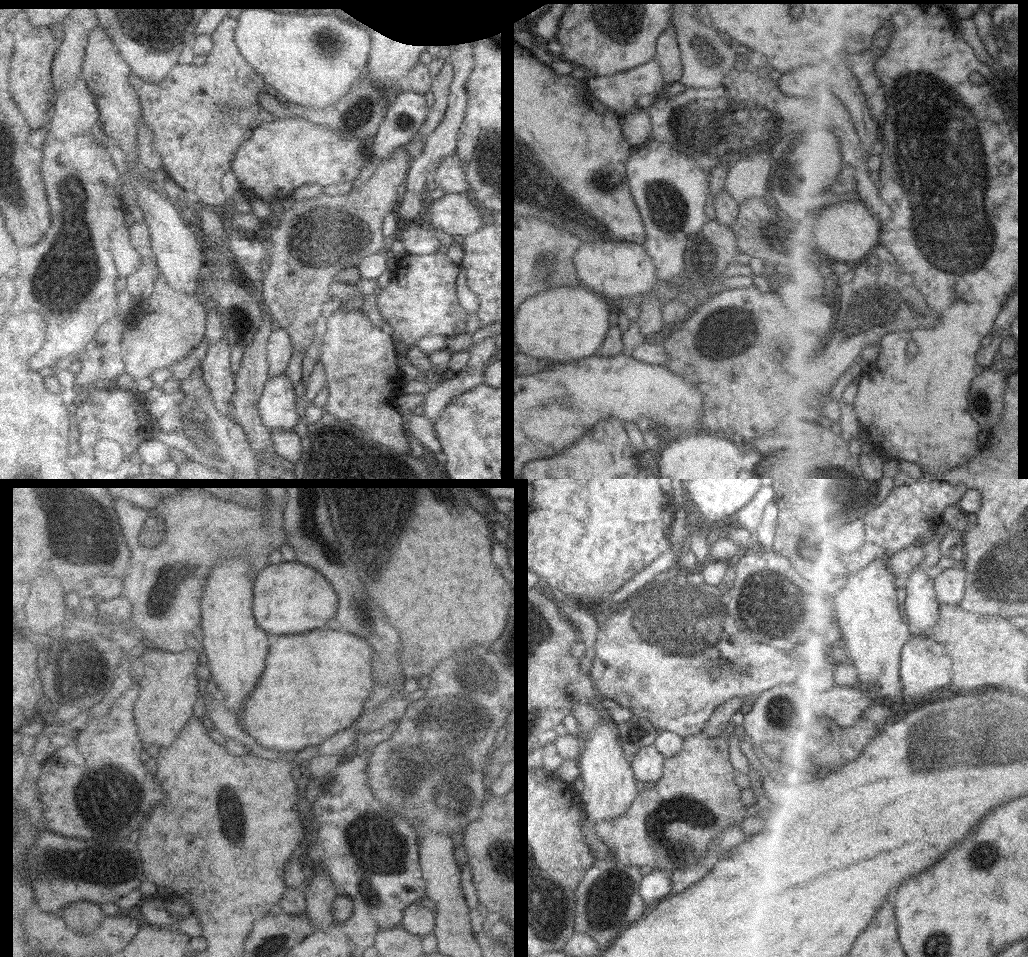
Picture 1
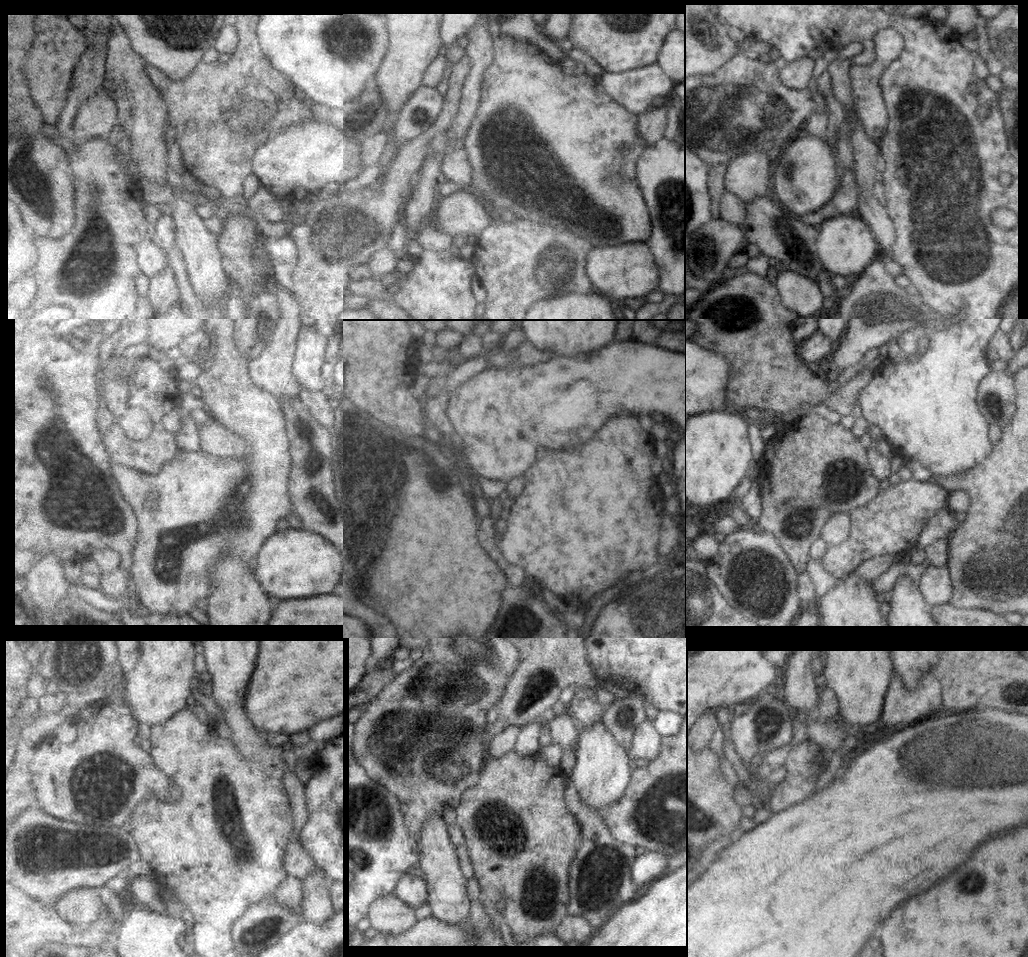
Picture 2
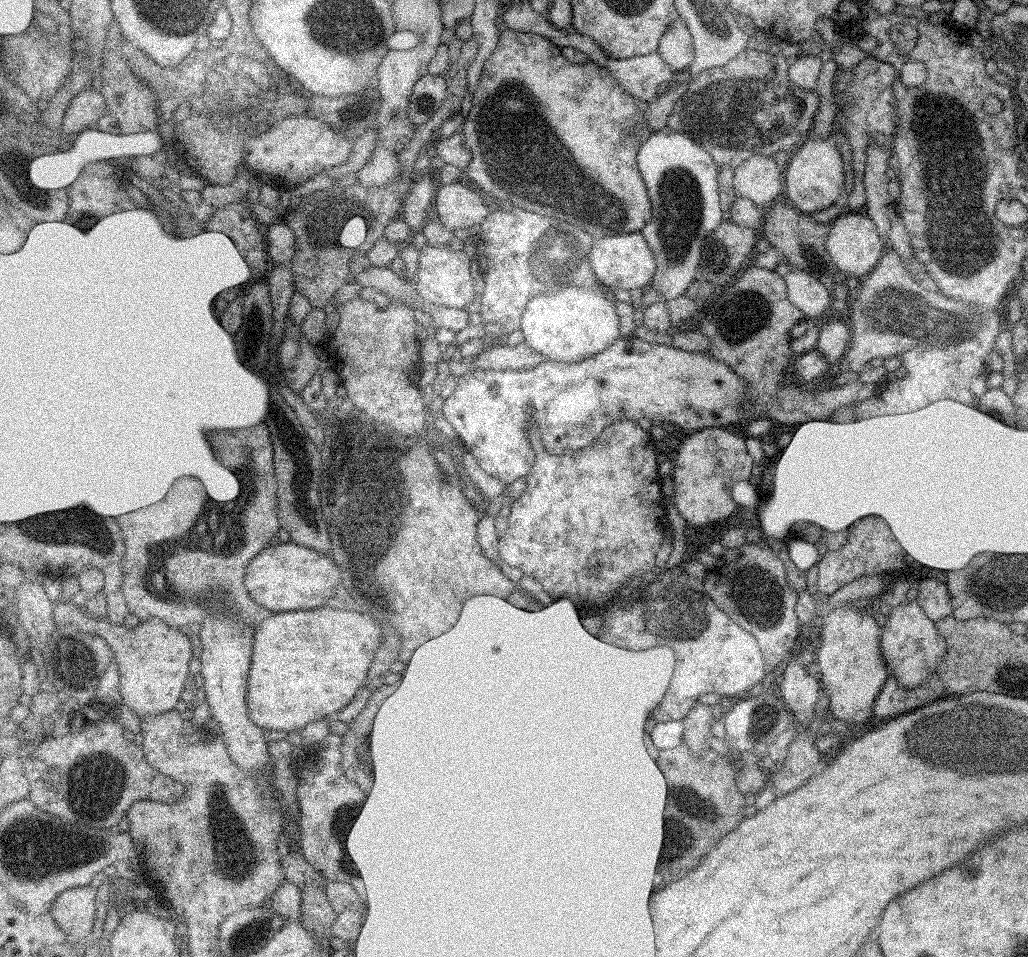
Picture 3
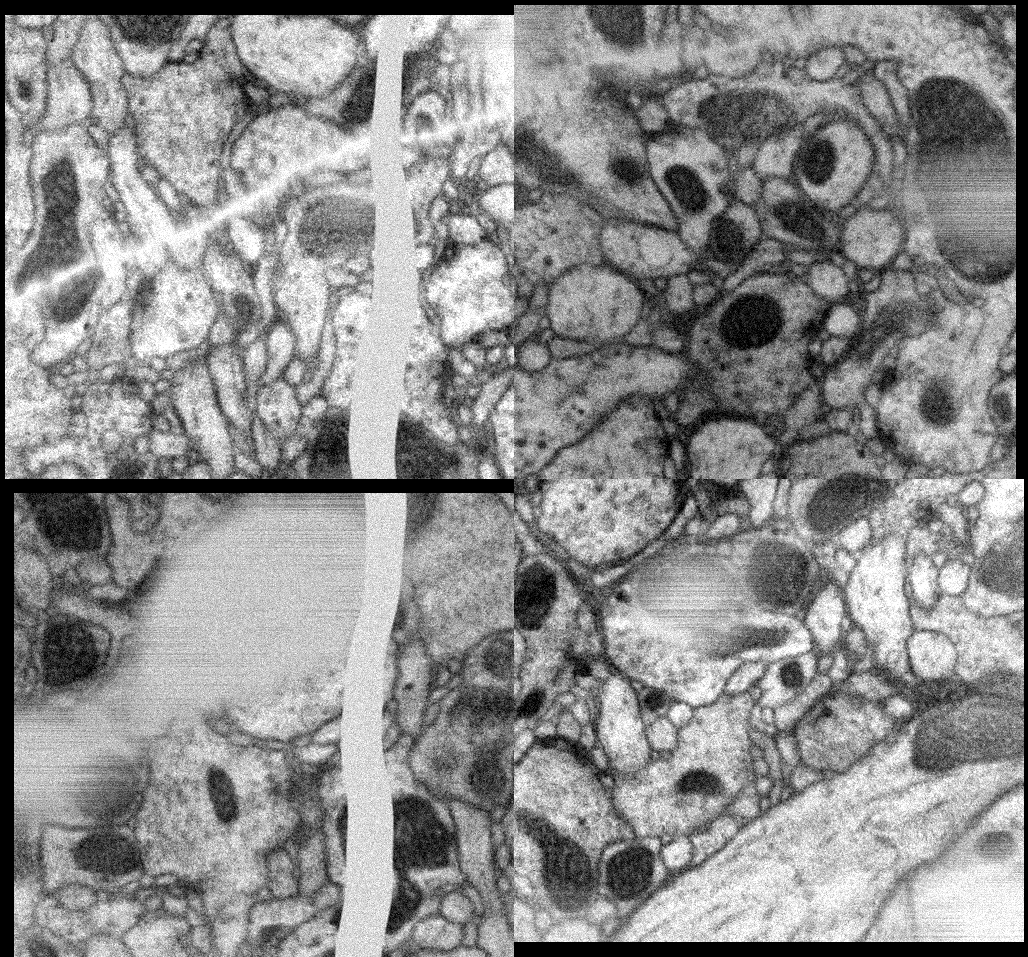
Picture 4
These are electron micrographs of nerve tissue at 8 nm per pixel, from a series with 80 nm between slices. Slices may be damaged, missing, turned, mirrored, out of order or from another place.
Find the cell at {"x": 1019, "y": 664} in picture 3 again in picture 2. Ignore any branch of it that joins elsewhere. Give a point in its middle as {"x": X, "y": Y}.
{"x": 976, "y": 670}

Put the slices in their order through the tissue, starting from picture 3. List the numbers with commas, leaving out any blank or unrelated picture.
3, 2, 1, 4

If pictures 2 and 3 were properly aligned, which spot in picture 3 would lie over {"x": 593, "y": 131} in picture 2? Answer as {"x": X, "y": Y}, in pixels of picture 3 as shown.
{"x": 595, "y": 118}

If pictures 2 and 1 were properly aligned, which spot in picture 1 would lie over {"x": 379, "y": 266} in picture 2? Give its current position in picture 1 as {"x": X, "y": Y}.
{"x": 366, "y": 272}

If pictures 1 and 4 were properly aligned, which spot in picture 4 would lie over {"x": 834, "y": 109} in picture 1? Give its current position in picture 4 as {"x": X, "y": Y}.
{"x": 865, "y": 119}

